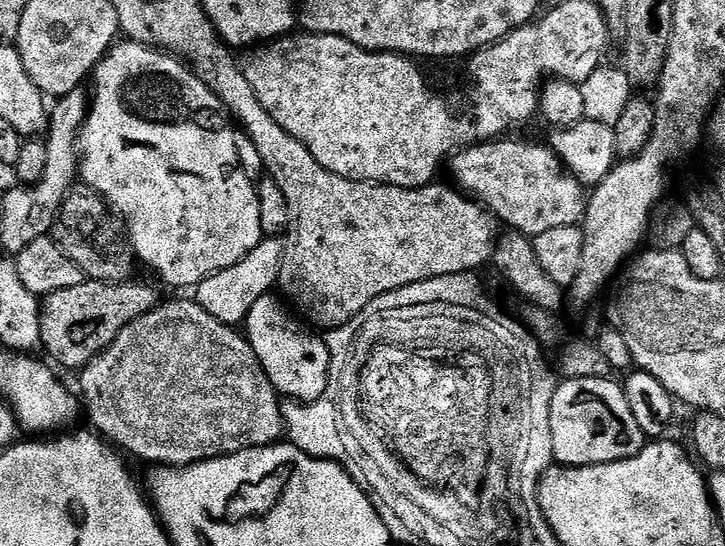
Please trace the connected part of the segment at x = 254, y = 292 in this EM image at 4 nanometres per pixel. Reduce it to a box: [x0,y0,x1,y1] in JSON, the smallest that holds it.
[194,238,284,326]

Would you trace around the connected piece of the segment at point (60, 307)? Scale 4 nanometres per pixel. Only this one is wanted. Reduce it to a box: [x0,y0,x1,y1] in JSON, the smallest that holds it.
[40,278,161,370]

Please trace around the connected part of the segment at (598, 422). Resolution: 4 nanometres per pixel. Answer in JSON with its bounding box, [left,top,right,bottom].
[550,378,646,465]

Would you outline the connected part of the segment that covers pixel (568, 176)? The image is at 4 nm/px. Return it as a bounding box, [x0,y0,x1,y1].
[450,138,588,238]

